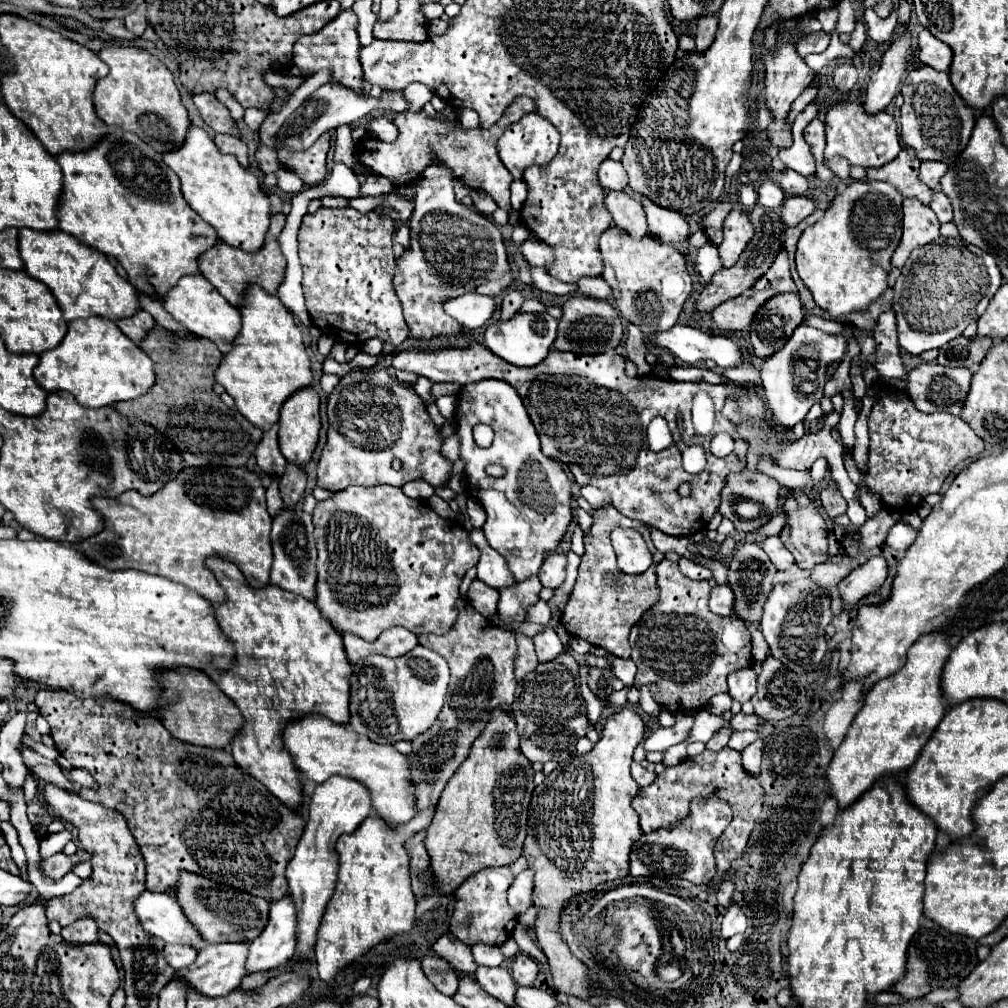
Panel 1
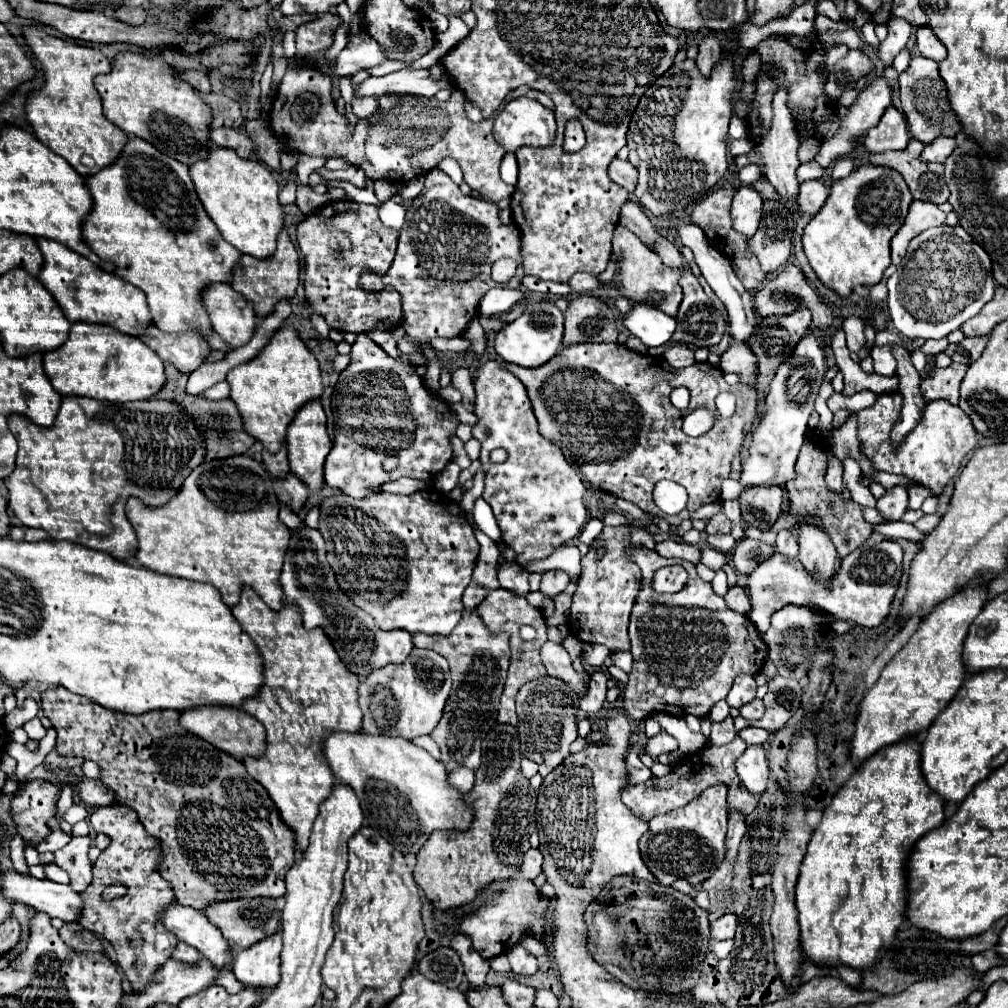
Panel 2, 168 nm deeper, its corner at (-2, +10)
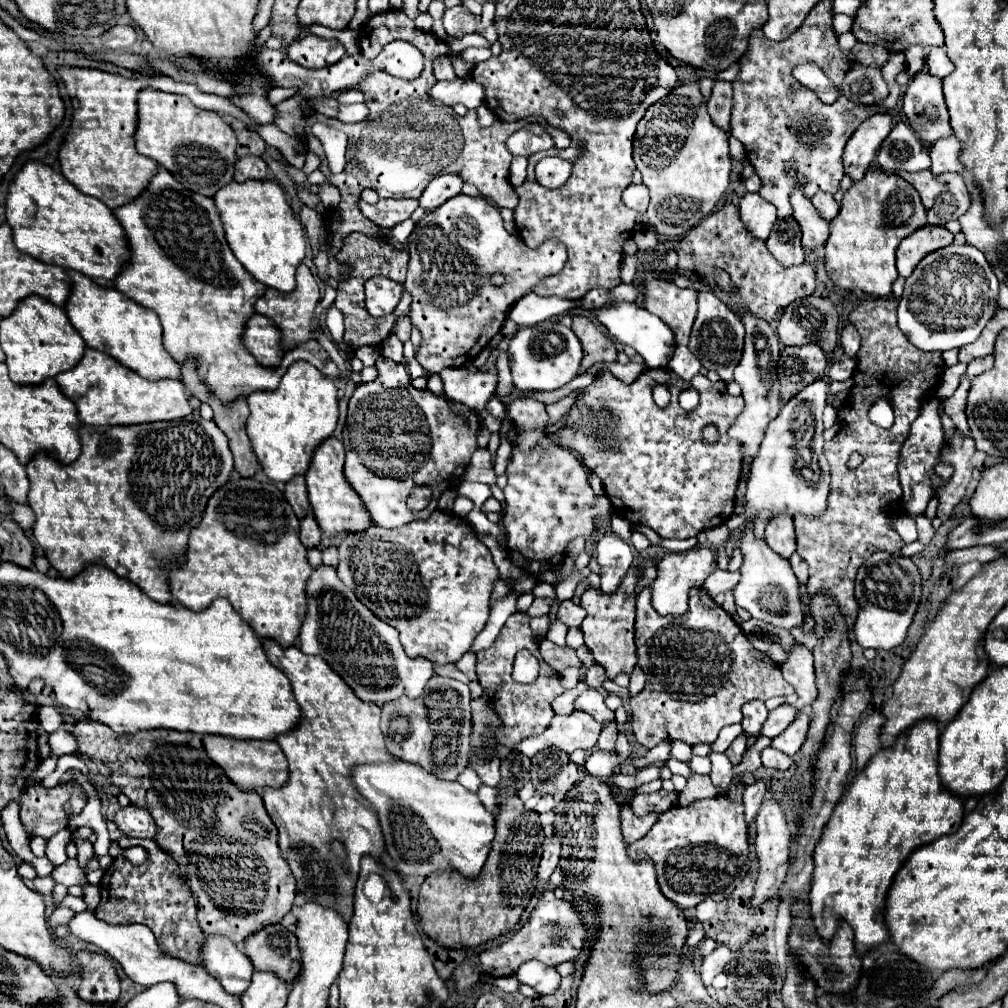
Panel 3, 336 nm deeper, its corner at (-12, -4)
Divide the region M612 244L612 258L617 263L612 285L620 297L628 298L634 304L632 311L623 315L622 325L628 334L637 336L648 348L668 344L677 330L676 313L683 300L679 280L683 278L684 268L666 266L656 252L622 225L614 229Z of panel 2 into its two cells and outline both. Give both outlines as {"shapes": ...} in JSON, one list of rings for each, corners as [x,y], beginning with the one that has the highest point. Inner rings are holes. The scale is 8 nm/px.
{"shapes":[[[[617,225],[614,229],[612,244],[612,258],[617,263],[612,285],[615,286],[619,296],[628,298],[633,304],[647,304],[676,317],[683,300],[683,290],[679,280],[683,278],[684,268],[666,266],[656,252],[622,225]]],[[[635,303],[621,321],[628,334],[637,336],[648,348],[664,346],[672,340],[677,330],[676,317],[647,304]]]]}

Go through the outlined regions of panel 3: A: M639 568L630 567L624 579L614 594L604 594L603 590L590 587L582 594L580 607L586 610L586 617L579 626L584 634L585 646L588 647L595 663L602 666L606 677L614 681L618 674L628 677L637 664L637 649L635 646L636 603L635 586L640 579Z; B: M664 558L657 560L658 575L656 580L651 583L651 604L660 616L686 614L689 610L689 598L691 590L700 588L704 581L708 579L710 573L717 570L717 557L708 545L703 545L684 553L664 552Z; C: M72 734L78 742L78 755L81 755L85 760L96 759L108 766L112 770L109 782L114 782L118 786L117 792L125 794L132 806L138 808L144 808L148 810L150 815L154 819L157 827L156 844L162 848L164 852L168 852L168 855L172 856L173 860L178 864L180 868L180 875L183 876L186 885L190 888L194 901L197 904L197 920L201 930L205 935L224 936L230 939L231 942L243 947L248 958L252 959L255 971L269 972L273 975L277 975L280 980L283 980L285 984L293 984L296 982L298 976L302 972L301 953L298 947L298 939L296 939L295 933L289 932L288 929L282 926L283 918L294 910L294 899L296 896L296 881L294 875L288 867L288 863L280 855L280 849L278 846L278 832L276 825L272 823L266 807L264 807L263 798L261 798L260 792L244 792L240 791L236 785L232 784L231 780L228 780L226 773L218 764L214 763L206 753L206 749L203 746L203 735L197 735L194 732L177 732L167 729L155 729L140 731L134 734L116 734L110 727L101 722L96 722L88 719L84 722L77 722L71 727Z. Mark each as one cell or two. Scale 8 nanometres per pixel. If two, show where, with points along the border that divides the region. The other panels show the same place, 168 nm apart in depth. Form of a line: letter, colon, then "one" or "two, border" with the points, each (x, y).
A: one
B: one
C: two, border (280, 923), (264, 926), (250, 935), (242, 945)

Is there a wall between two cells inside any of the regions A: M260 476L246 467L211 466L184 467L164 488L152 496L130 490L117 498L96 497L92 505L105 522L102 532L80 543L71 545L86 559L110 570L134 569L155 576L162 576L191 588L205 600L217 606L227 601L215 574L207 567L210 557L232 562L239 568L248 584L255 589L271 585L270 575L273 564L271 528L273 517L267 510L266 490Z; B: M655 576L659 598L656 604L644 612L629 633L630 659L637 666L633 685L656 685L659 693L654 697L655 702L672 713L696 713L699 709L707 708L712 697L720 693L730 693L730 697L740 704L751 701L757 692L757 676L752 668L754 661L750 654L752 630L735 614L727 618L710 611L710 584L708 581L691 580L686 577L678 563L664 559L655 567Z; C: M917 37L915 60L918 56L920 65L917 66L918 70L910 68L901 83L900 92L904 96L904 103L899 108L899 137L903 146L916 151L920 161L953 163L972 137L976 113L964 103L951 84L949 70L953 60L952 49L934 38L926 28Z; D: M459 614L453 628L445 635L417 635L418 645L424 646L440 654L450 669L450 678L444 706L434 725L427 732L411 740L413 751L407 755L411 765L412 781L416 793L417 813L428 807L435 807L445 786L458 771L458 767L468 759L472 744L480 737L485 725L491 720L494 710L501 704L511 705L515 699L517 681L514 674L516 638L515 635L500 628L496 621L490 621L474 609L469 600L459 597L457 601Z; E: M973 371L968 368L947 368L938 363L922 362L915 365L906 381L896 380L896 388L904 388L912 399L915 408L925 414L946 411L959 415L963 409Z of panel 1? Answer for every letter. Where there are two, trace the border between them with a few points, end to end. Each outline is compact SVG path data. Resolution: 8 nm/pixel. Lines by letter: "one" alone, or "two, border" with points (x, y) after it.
A: one
B: two, border (751, 667), (737, 669), (726, 678), (728, 691)
C: two, border (920, 65), (924, 64), (948, 73)
D: one
E: one

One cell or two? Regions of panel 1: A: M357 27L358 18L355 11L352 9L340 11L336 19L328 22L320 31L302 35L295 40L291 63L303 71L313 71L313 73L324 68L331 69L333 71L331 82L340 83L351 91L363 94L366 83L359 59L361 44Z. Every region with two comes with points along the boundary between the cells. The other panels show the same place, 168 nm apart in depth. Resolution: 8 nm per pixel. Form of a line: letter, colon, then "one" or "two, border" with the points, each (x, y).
A: one

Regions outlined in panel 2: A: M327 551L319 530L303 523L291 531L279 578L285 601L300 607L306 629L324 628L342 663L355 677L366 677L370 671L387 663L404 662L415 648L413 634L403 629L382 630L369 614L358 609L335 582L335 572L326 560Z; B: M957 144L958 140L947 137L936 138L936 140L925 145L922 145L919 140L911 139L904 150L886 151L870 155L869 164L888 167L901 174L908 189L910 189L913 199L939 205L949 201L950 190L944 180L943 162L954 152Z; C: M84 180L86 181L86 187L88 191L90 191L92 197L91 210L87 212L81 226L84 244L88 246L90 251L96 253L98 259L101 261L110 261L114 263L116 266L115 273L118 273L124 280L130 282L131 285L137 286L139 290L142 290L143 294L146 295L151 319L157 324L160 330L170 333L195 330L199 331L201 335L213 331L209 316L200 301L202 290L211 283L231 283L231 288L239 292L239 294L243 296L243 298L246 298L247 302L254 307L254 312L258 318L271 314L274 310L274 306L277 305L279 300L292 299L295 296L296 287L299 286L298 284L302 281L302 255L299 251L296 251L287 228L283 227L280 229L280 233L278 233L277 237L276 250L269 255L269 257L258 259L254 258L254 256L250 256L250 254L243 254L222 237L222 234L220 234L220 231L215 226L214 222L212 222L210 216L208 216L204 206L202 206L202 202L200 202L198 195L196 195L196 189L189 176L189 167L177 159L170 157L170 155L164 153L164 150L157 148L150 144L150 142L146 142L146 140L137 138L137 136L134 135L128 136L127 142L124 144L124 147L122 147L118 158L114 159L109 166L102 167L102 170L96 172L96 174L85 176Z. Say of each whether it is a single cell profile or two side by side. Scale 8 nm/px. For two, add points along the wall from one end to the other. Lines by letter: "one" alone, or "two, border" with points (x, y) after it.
A: one
B: two, border (924, 145), (920, 153), (921, 158), (924, 161), (942, 163)
C: two, border (242, 253), (231, 270), (231, 282)

